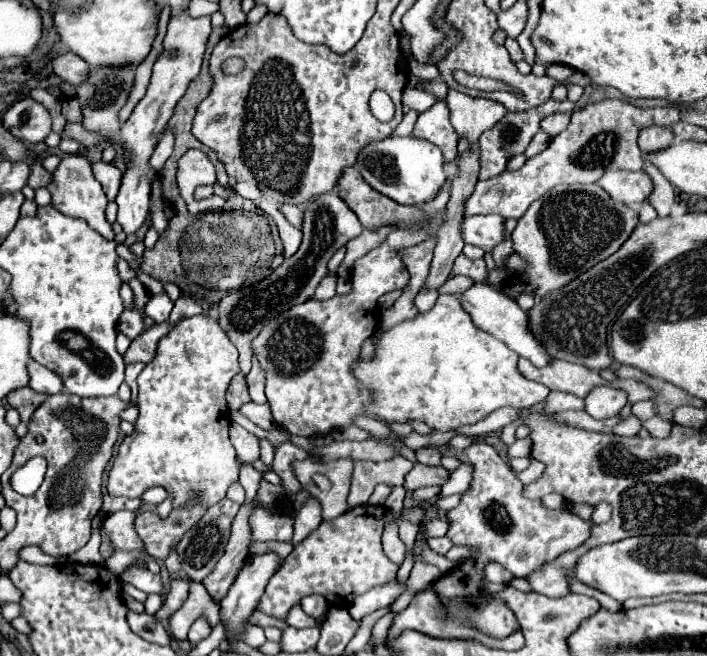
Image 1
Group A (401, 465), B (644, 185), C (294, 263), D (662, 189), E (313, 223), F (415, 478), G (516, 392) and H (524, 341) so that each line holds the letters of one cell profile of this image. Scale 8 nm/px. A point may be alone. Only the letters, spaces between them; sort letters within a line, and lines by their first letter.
A
B
C E
D
F
G
H

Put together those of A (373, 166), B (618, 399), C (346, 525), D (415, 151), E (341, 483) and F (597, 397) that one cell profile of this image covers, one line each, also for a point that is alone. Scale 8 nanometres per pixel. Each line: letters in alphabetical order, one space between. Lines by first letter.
A D
B F
C
E

